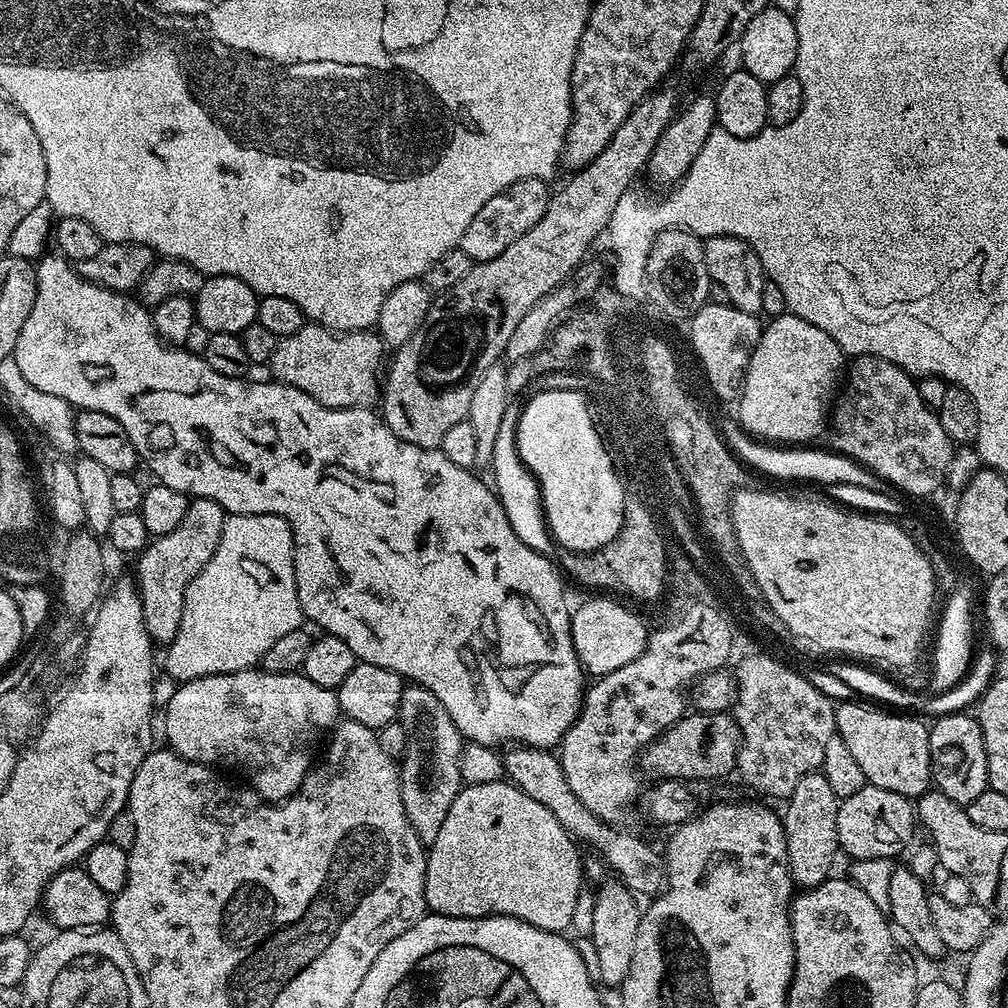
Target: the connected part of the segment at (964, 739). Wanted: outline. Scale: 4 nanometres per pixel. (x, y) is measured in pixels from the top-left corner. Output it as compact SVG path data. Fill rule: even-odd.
M967 711L950 712L935 717L928 730L930 758L932 759L932 779L935 787L946 798L967 806L988 789L988 767L986 766L986 746L982 738L980 721L975 715L967 716Z

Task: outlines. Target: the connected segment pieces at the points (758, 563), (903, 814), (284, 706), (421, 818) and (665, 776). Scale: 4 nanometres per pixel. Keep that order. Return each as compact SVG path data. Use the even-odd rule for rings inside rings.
M740 490L731 499L732 527L737 538L737 546L741 548L745 562L752 565L753 573L760 580L762 592L768 596L769 602L776 604L777 611L784 615L784 621L798 634L809 636L814 642L842 650L845 658L862 658L871 654L874 658L888 660L912 660L912 652L922 652L924 631L928 628L928 619L932 616L932 603L938 599L935 572L929 556L918 548L914 541L892 520L867 520L860 512L843 512L824 500L799 500L796 496L783 496L780 492L744 492Z
M865 783L858 794L850 794L839 801L837 810L837 842L839 851L852 856L853 861L866 859L889 859L895 858L904 847L911 845L912 831L918 828L918 817L914 811L914 804L911 799L902 794L894 794L894 790L882 790L878 786Z
M259 667L247 668L241 672L231 672L230 674L218 674L217 676L207 676L206 678L194 678L185 680L179 685L180 689L168 700L168 709L164 712L164 736L168 739L167 747L173 752L177 752L182 758L193 760L199 764L215 766L217 769L237 768L245 776L247 787L253 788L263 800L269 802L279 802L289 800L295 792L302 786L302 782L308 777L310 769L313 767L312 751L316 748L316 739L329 730L335 729L341 719L340 703L335 691L326 686L318 686L318 682L310 682L300 672L265 672Z
M420 684L405 687L398 721L405 732L405 751L398 764L402 806L410 826L414 826L414 834L425 846L430 846L438 838L438 830L442 830L442 822L446 822L446 814L450 814L450 806L454 806L454 798L460 793L460 756L466 741L450 714L446 714L446 706Z
M698 712L686 714L678 723L672 724L657 740L653 740L642 753L642 768L645 773L661 780L702 780L713 782L737 771L736 759L740 753L740 728L736 718L726 712Z

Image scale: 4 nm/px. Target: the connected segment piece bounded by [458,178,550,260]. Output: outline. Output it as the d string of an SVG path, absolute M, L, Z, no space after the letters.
M526 178L502 190L502 194L494 194L494 198L490 198L490 202L486 202L486 206L474 214L458 247L472 256L485 257L487 260L498 258L502 250L507 250L514 241L522 238L522 234L526 234L526 230L530 230L530 226L534 226L534 222L538 222L538 218L542 218L550 199L548 187L543 180Z

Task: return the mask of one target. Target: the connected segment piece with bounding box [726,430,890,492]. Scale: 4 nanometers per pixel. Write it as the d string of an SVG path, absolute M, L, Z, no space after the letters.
M735 430L727 434L726 440L733 453L749 469L768 468L772 476L781 476L784 480L821 480L824 484L853 484L856 488L869 488L872 492L889 491L889 484L882 477L876 476L869 468L857 464L855 460L841 456L835 451L811 452L811 447L800 446L795 450L789 450L784 446L773 447L773 452L764 452L765 445L759 439L753 438L743 430Z

